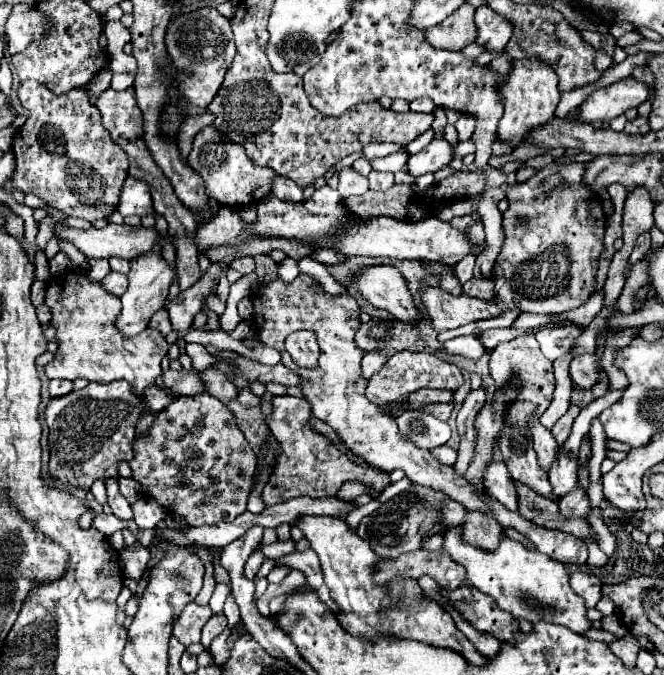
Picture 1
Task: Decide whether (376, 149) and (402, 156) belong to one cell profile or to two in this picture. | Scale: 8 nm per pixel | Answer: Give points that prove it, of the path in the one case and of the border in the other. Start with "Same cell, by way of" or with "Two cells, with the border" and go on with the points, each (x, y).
Two cells, with the border (370, 161), (375, 160), (376, 158), (389, 156), (394, 152), (399, 152), (400, 150), (405, 149)

